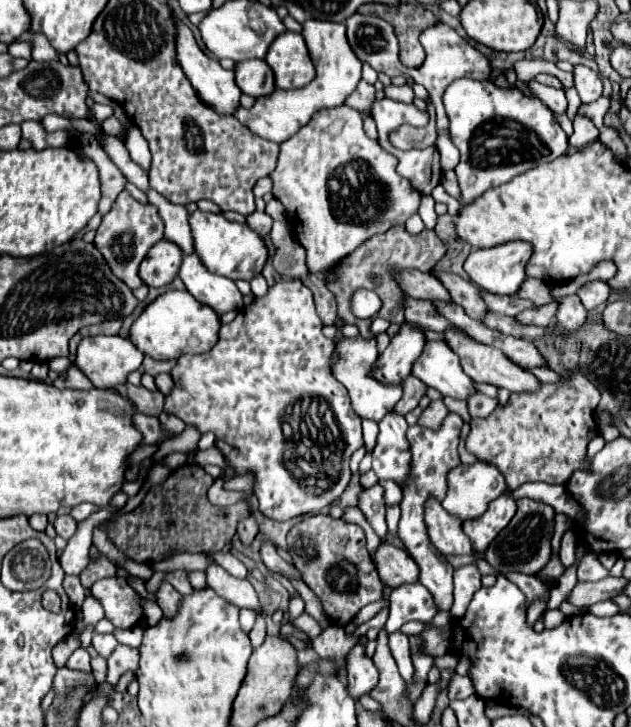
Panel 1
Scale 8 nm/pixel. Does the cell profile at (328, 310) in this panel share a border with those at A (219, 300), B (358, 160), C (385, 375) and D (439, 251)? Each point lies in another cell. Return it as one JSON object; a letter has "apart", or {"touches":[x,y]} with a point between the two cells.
{"A":"apart","B":{"touches":[317,274]},"C":"apart","D":{"touches":[333,295]}}

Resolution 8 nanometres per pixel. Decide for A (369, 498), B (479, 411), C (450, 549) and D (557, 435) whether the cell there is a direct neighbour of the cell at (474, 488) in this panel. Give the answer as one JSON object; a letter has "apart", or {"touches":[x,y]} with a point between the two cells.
{"A":"apart","B":"apart","C":{"touches":[450,513]},"D":{"touches":[497,469]}}

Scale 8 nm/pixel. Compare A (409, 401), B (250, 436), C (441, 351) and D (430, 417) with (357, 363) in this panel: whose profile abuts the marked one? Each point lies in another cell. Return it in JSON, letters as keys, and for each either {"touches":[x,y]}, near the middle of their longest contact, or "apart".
{"A":{"touches":[401,396]},"B":{"touches":[347,390]},"C":"apart","D":"apart"}

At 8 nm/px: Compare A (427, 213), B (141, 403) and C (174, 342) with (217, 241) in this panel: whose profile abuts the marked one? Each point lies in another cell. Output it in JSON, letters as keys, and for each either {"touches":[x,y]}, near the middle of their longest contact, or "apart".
{"A":"apart","B":"apart","C":"apart"}

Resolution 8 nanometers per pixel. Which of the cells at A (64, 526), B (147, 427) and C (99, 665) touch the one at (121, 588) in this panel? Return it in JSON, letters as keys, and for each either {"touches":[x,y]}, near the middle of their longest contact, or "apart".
{"A":"apart","B":"apart","C":"apart"}

